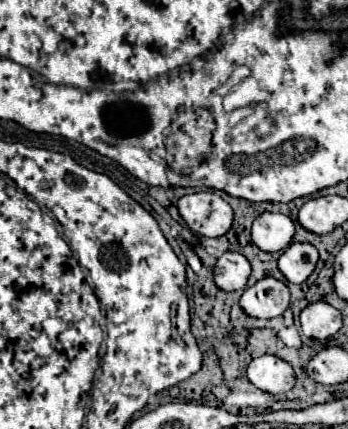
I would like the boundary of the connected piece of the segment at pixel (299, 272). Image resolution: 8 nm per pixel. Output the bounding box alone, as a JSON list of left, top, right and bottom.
[279,242,319,284]

